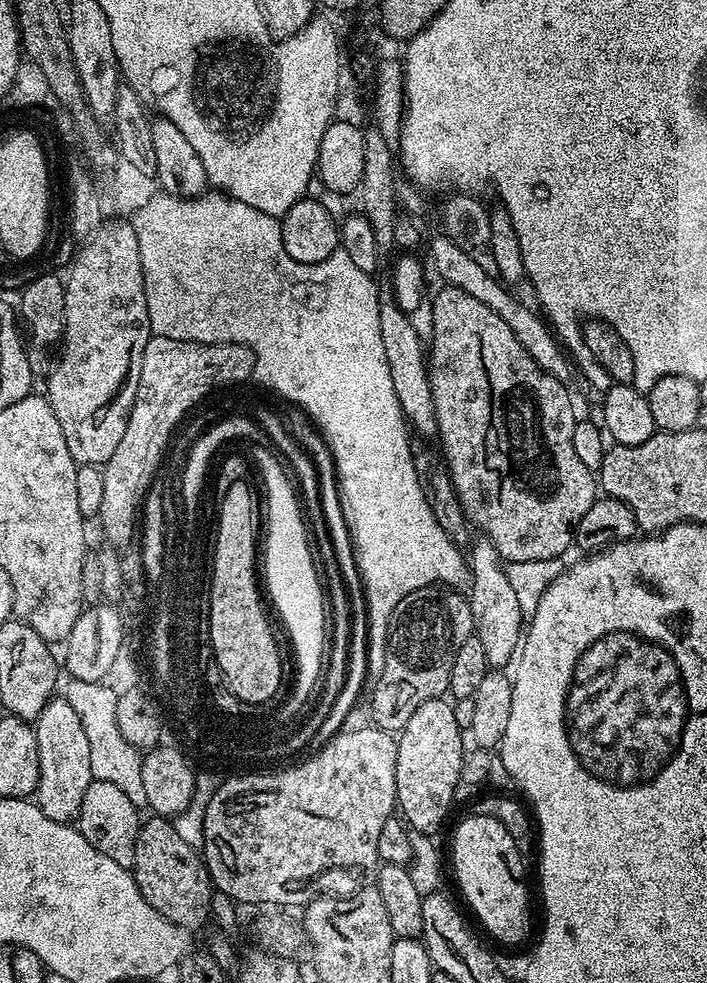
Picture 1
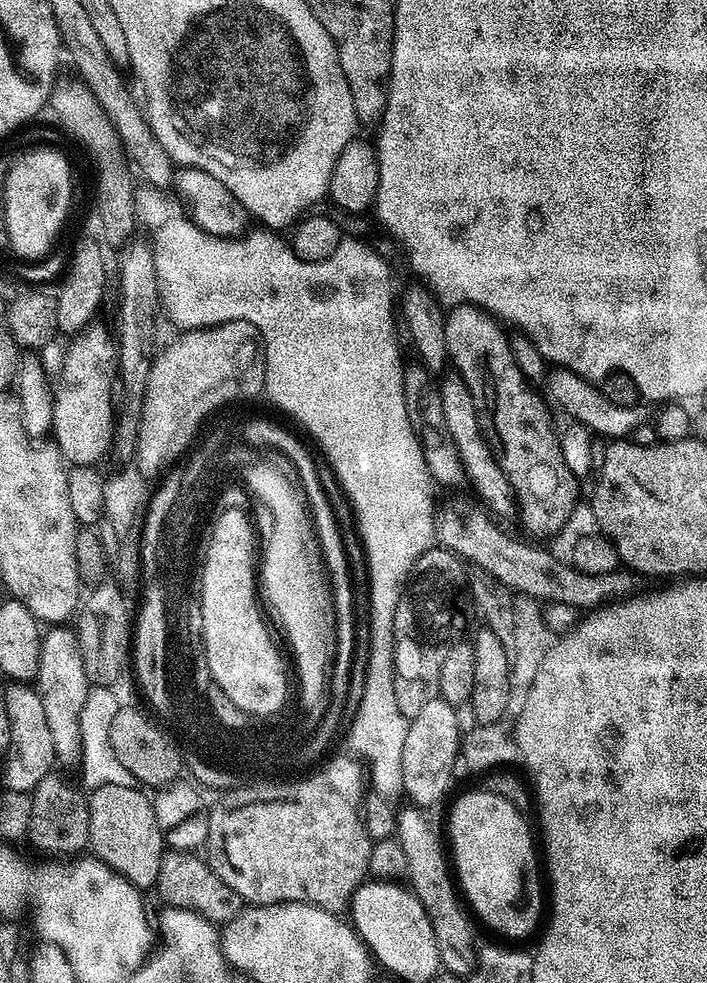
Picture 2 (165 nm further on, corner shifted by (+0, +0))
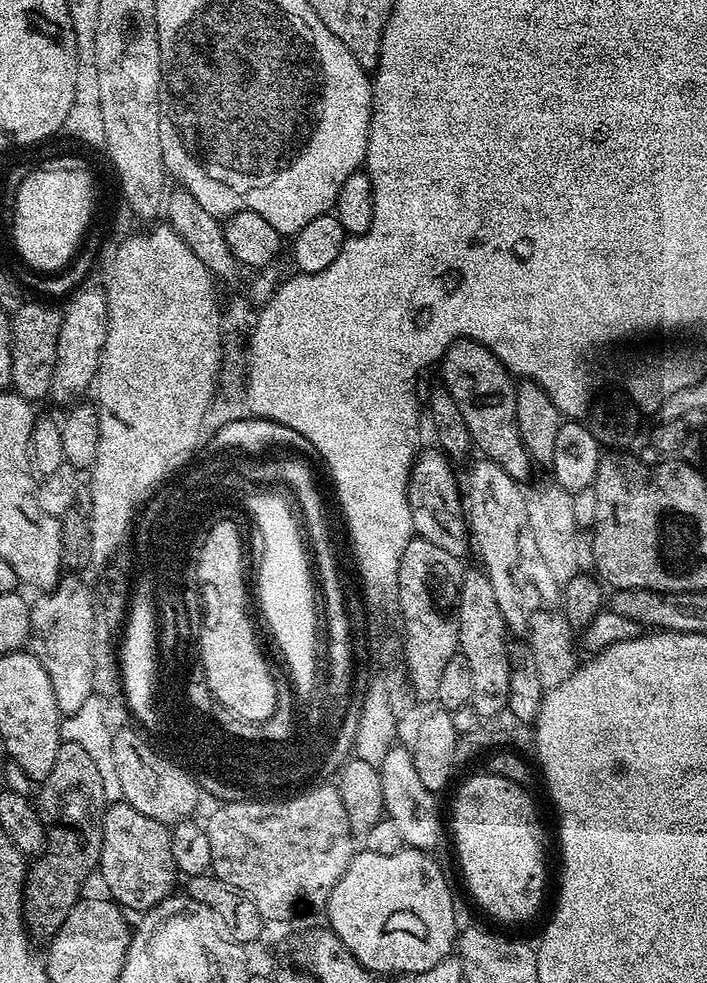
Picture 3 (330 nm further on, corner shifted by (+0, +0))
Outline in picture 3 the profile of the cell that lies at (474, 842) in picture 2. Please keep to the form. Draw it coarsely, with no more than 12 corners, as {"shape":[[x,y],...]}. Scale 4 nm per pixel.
{"shape":[[472,776],[450,836],[496,920],[544,900],[544,828],[529,789]]}

